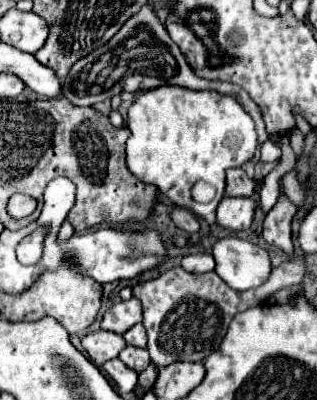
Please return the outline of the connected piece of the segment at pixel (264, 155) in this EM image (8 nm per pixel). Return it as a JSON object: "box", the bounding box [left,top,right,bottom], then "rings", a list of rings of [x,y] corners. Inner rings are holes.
{"box":[261,141,281,163],"rings":[[[267,141],[263,147],[261,147],[261,163],[273,163],[281,157],[281,151],[271,143]]]}

